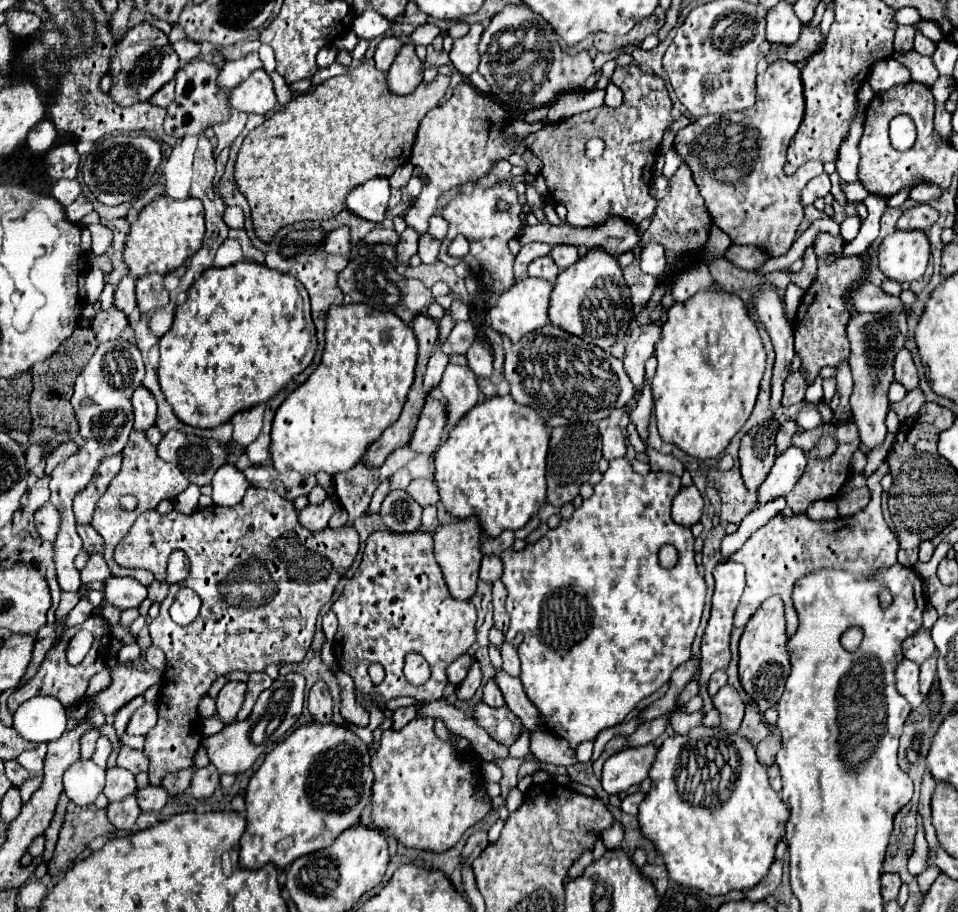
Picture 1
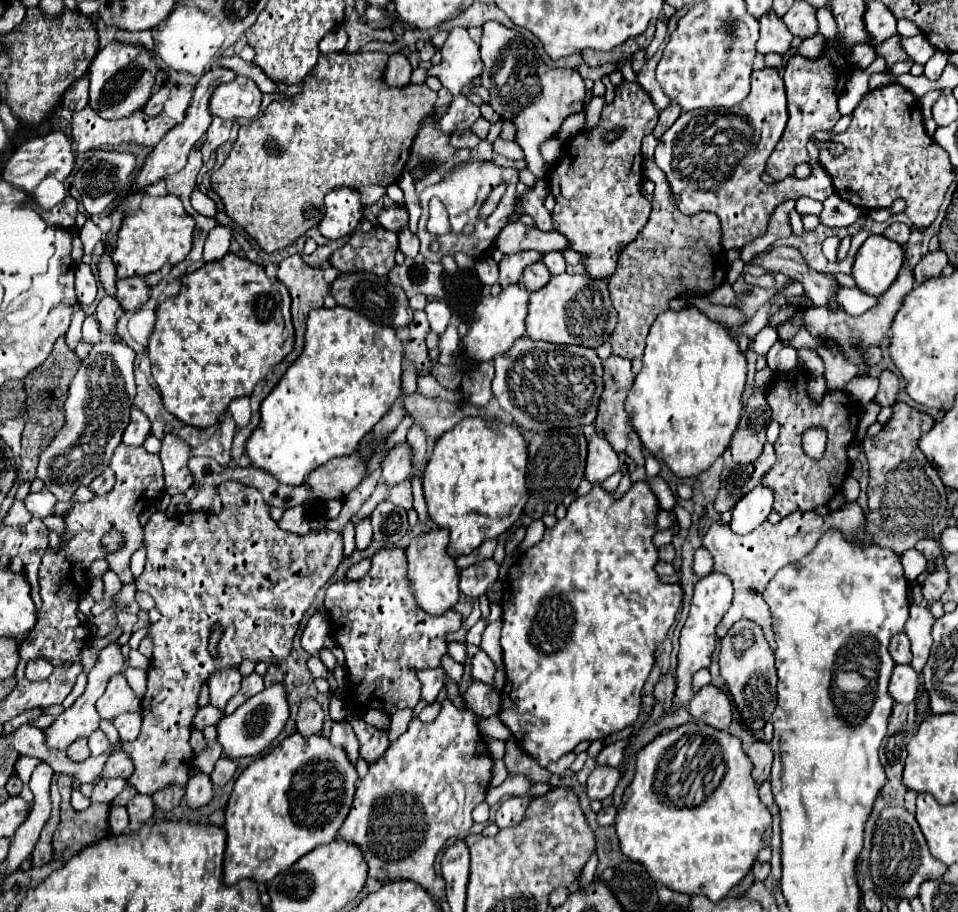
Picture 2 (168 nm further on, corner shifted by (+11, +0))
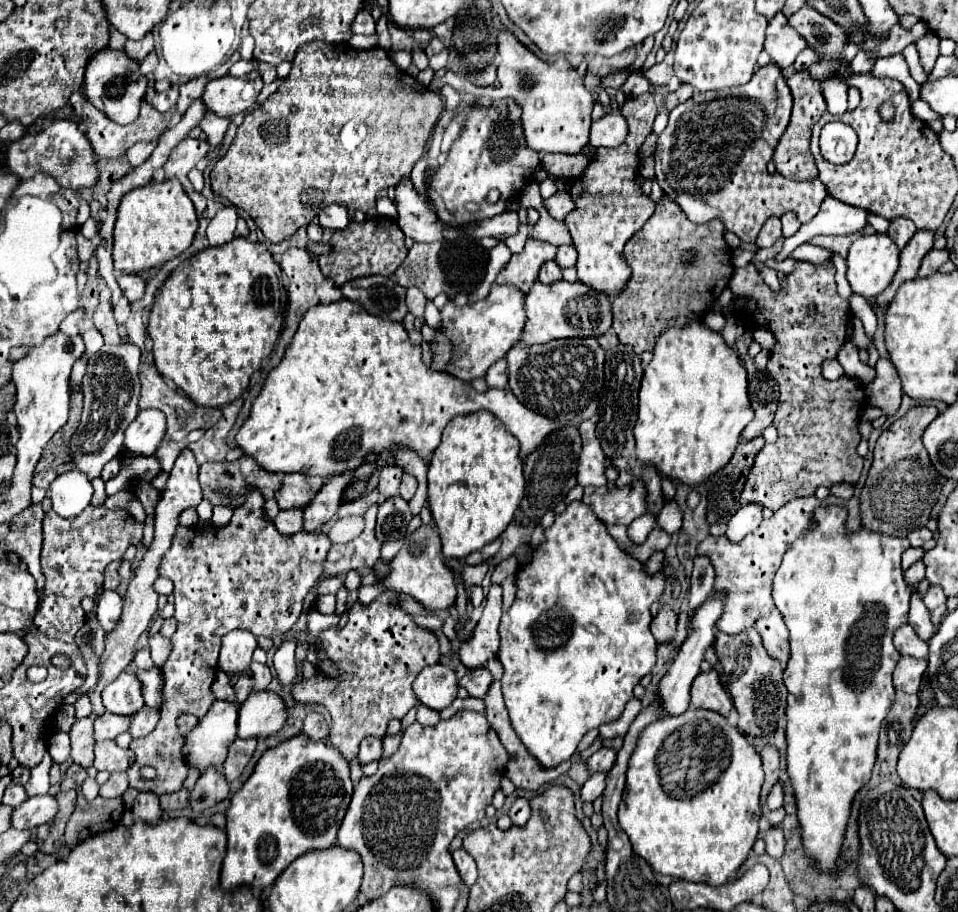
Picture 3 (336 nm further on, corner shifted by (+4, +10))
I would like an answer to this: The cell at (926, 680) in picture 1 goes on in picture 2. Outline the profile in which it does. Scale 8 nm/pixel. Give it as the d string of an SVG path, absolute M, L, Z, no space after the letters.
M912 604L910 606L910 618L906 622L904 632L908 634L910 642L912 642L912 668L916 670L921 678L922 670L928 662L928 654L930 654L930 628L932 628L934 616L930 614L930 610L924 604Z

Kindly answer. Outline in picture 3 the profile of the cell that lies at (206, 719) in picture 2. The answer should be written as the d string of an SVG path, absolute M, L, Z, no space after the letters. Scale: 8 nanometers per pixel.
M217 700L209 712L199 720L199 724L185 736L183 742L183 760L189 768L199 770L201 774L207 768L215 768L215 770L223 770L223 762L227 758L227 750L233 744L233 740L237 738L237 706L229 704L229 702L221 702Z

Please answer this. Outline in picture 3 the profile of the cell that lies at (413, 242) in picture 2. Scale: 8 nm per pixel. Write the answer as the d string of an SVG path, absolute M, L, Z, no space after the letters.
M403 180L395 188L395 206L397 206L397 224L405 236L417 242L441 240L443 222L437 220L435 208L421 194L413 190L411 180Z

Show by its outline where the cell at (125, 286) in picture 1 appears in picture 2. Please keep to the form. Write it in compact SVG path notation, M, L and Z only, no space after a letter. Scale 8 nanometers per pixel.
M104 296L98 306L96 306L96 318L98 318L98 324L102 330L106 332L112 332L116 328L116 320L118 320L118 310L120 310L120 304L114 296Z

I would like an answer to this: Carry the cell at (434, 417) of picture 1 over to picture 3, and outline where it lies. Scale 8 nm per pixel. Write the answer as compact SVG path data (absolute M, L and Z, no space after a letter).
M383 466L383 470L379 472L379 484L377 484L377 490L383 498L397 496L397 486L401 482L401 474L403 474L403 470L399 466Z

